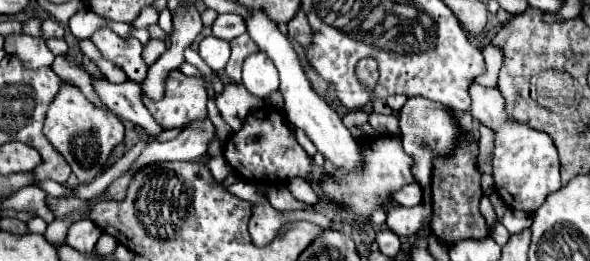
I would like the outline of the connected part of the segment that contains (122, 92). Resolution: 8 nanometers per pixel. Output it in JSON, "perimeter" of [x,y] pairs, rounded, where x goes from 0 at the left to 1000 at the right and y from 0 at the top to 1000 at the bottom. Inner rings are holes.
{"perimeter":[[[159,299],[159,337],[169,383],[203,452],[234,475],[258,529],[275,506],[275,483],[258,452],[258,437],[247,421],[247,406],[237,383],[237,352],[241,352],[237,322],[224,307],[210,322],[190,322],[176,299]]]}

